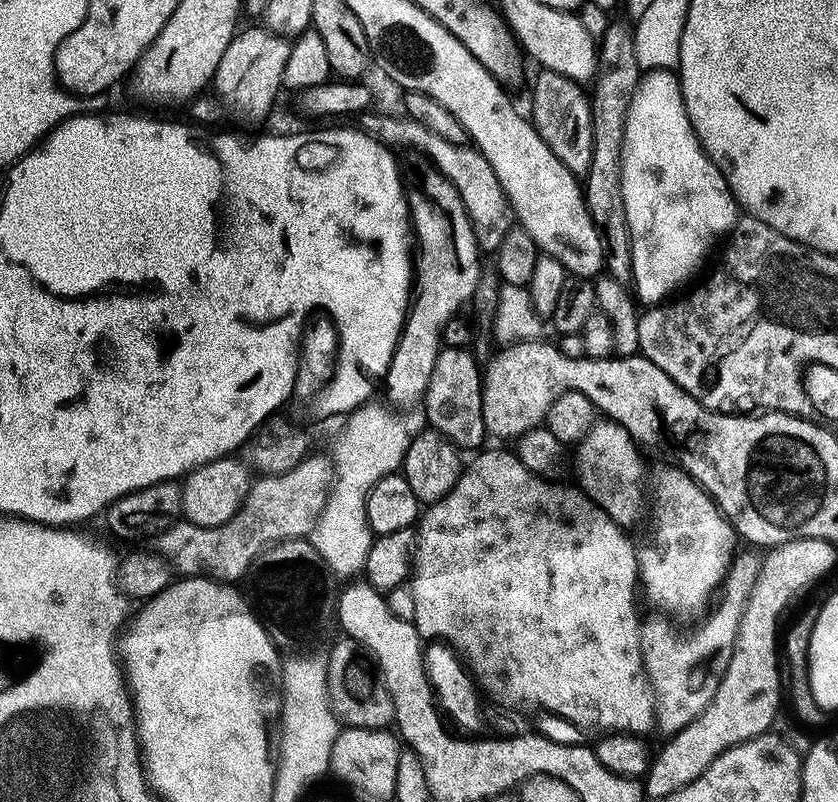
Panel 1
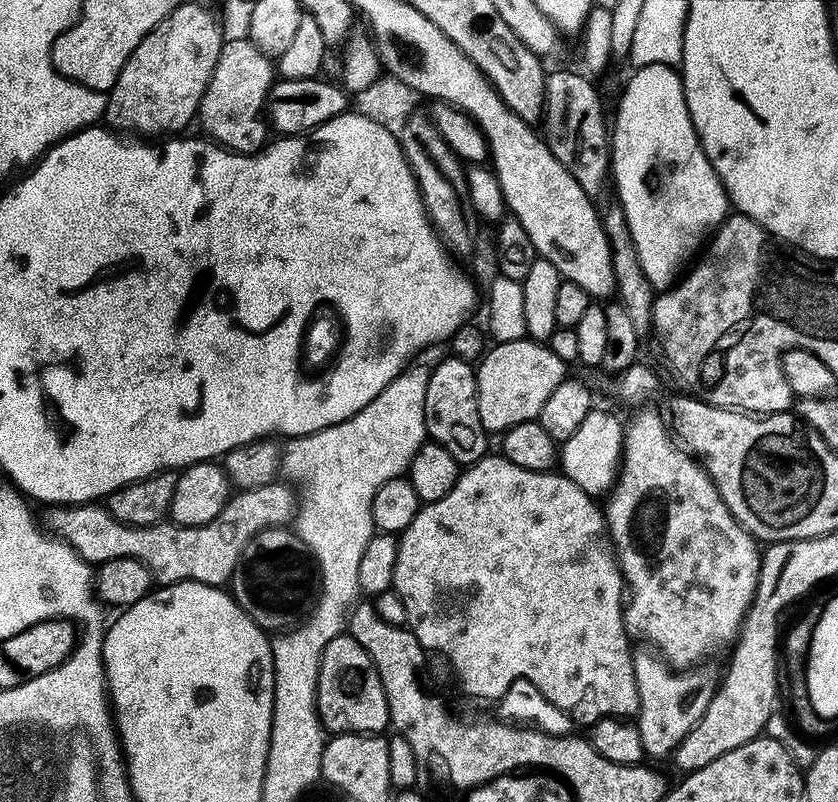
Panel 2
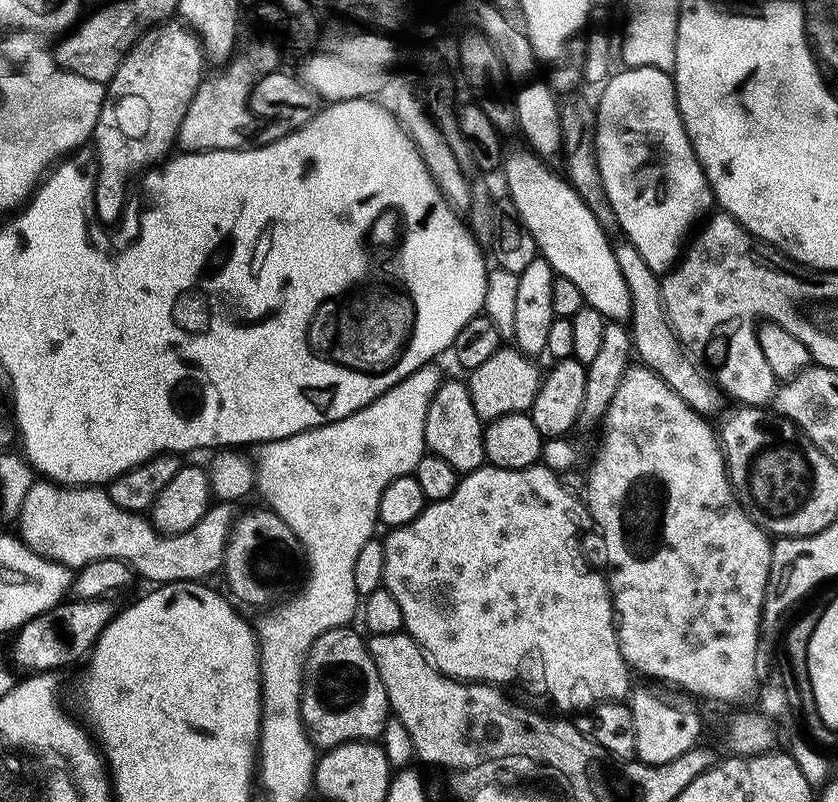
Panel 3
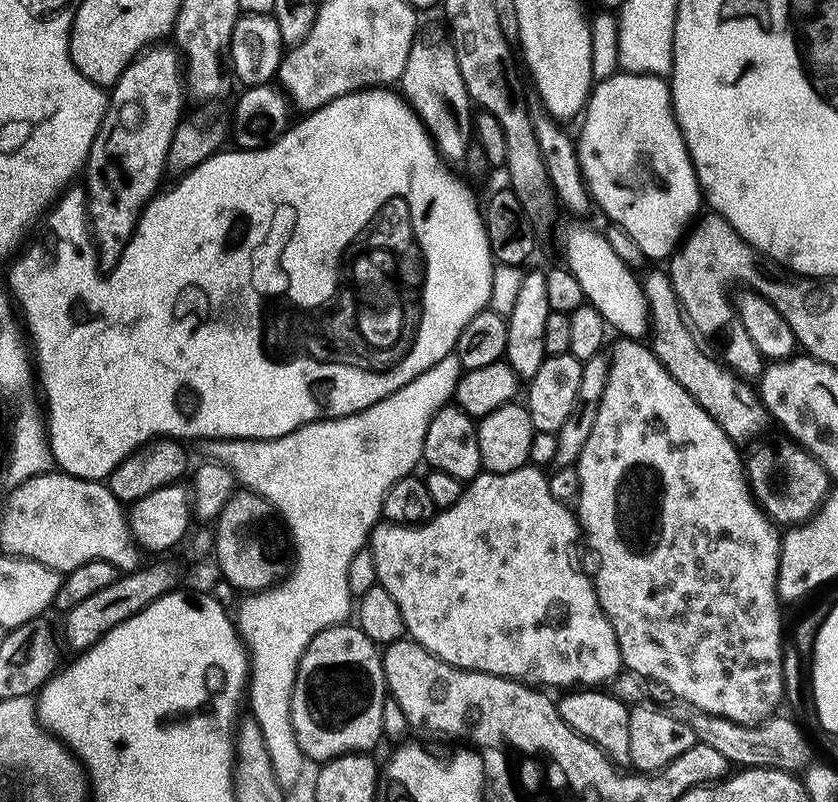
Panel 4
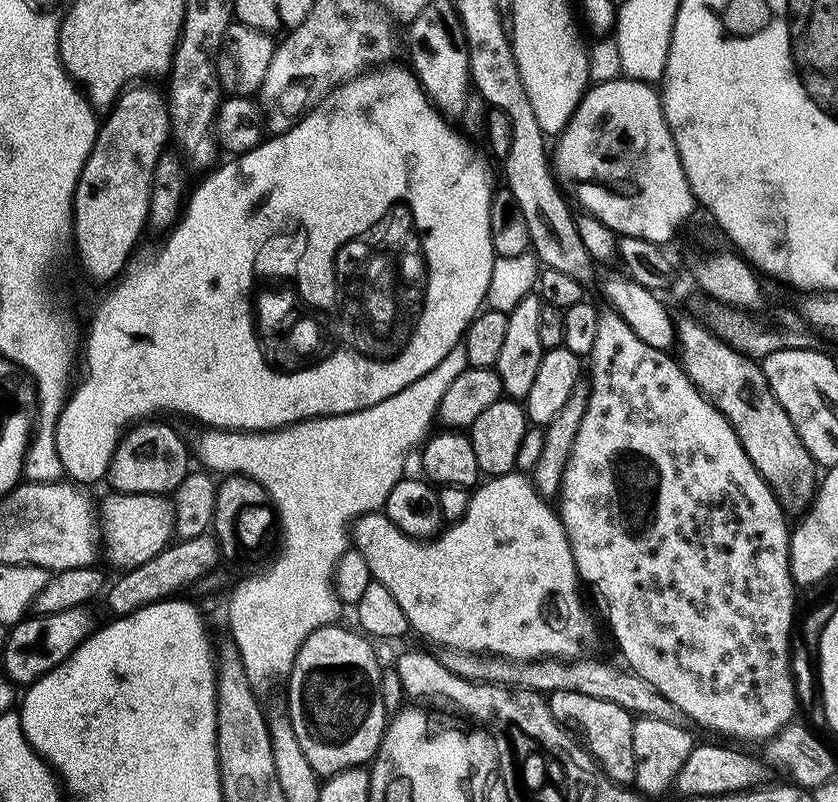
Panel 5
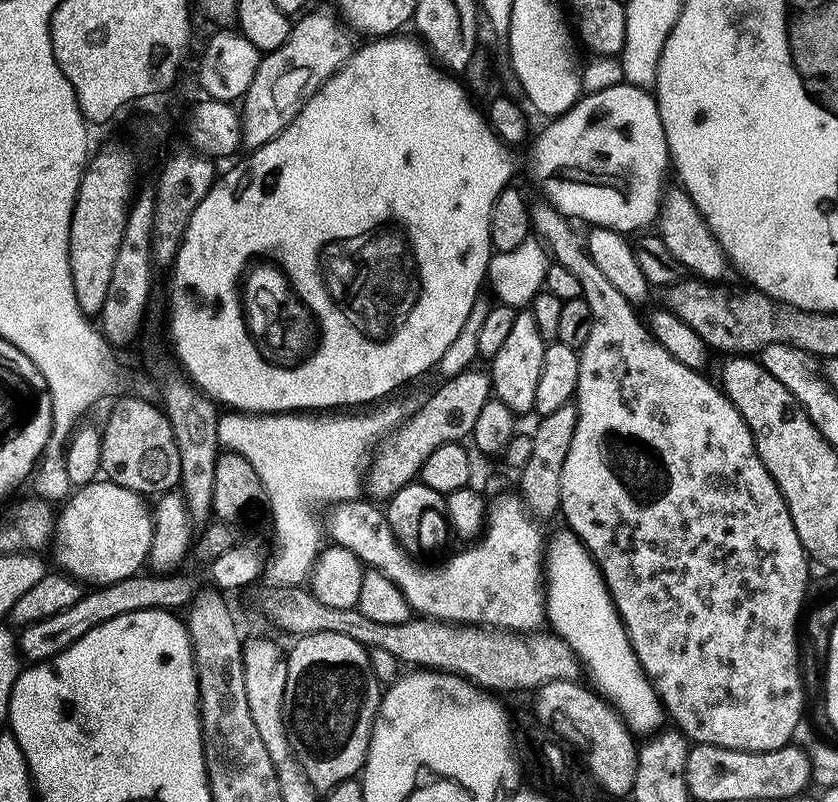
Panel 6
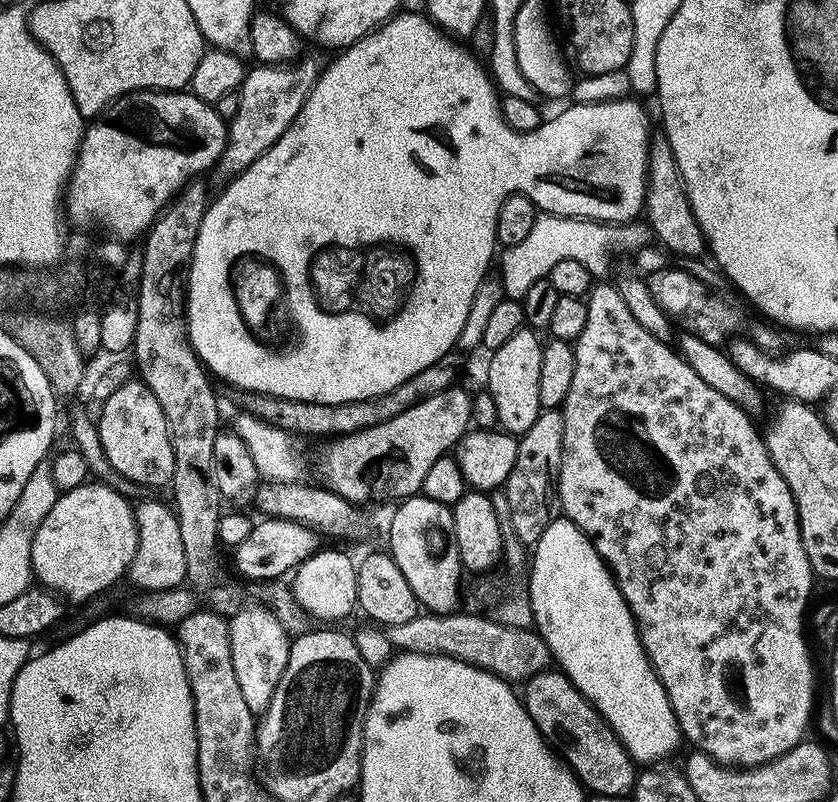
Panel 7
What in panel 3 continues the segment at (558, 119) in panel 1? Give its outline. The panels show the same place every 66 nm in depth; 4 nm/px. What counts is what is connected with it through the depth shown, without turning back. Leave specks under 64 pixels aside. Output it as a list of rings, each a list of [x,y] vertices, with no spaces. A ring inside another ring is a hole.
[[[569,97],[561,105],[560,121],[562,122],[563,149],[562,156],[566,162],[566,171],[569,184],[582,198],[583,204],[594,214],[594,218],[601,226],[602,232],[609,239],[615,239],[621,235],[620,223],[610,200],[606,196],[605,186],[602,184],[601,171],[598,170],[596,158],[596,112],[593,103],[580,98]]]

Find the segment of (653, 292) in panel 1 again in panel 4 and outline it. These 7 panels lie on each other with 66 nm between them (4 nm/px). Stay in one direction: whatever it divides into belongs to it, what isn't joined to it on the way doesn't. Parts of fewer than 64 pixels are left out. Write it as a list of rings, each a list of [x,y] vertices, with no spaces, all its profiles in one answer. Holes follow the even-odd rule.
[[[617,71],[615,75],[601,79],[593,87],[592,94],[588,97],[587,105],[582,113],[583,120],[584,125],[581,126],[580,136],[578,135],[576,140],[576,157],[580,163],[580,173],[584,176],[584,185],[588,187],[588,193],[591,194],[595,207],[599,211],[601,208],[609,216],[607,219],[611,223],[624,230],[637,243],[638,248],[640,248],[649,261],[667,261],[672,253],[676,251],[681,241],[683,241],[690,225],[693,223],[694,217],[701,211],[701,209],[699,210],[700,204],[702,208],[700,183],[696,177],[696,171],[692,165],[692,159],[688,153],[684,136],[680,133],[676,115],[672,112],[672,89],[669,81],[659,76],[636,76],[633,72]]]

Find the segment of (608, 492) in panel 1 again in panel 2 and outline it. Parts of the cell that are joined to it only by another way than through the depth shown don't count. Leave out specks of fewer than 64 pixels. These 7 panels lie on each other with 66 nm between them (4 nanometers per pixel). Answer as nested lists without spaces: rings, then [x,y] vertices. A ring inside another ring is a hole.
[[[599,408],[588,412],[582,426],[561,445],[558,454],[558,466],[561,473],[582,490],[586,490],[593,498],[610,492],[623,457],[624,429],[623,423],[620,424],[610,412],[599,410]]]

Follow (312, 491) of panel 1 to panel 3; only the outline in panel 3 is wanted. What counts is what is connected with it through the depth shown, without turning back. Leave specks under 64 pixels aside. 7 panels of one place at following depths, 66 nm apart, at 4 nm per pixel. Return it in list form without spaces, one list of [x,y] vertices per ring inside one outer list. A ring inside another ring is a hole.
[[[34,482],[26,494],[20,507],[18,525],[19,539],[30,550],[48,560],[56,560],[67,568],[79,570],[98,558],[118,558],[132,567],[133,573],[144,580],[153,580],[153,585],[173,584],[179,580],[204,582],[221,571],[224,567],[224,551],[228,545],[228,535],[232,533],[232,525],[236,522],[238,508],[235,503],[213,503],[207,514],[190,530],[182,534],[165,536],[155,526],[151,519],[145,518],[139,512],[122,510],[108,497],[107,491],[100,486],[57,486],[52,482]]]

